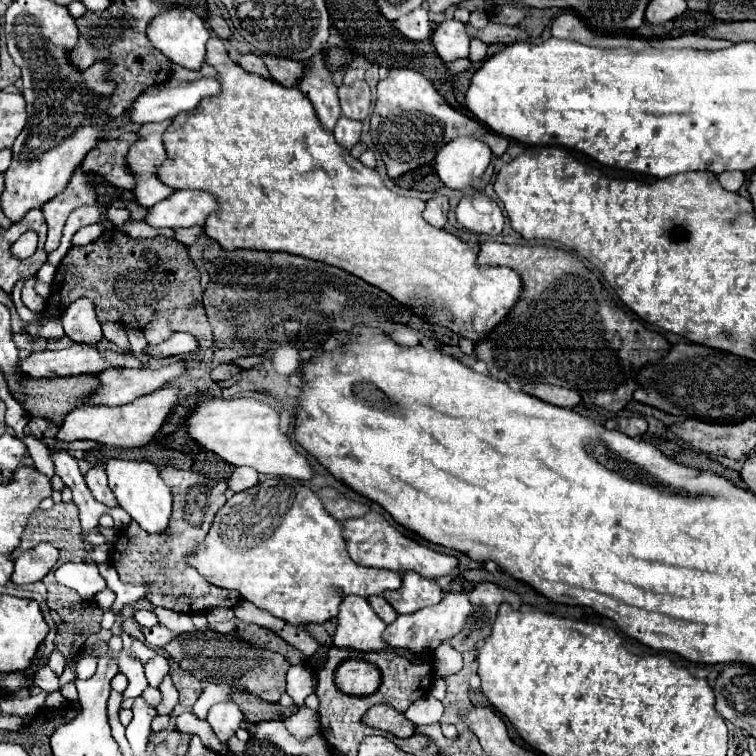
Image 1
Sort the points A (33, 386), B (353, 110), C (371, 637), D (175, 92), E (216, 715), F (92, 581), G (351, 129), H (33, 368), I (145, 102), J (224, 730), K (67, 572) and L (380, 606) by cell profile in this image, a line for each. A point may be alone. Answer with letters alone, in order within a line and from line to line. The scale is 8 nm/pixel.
A
B
C
D I
E J
F K
G
H
L

